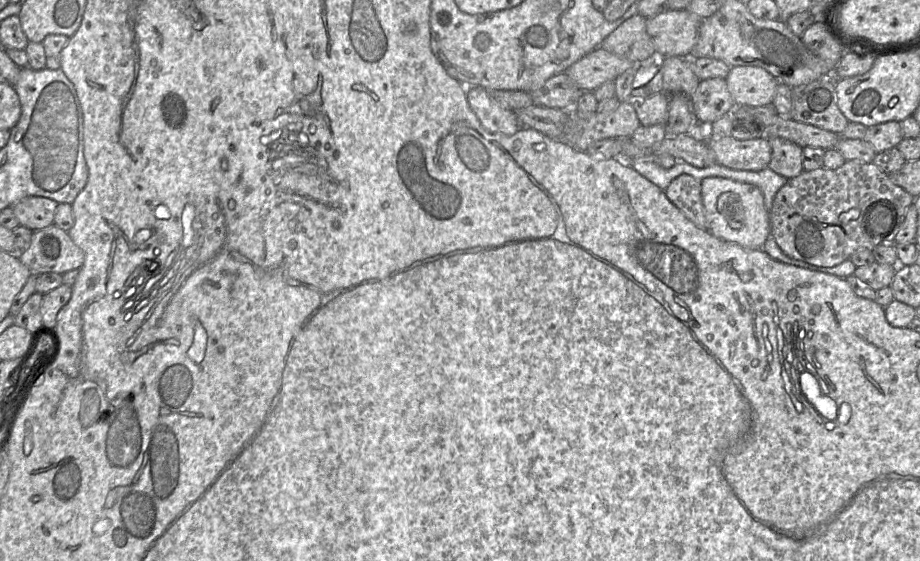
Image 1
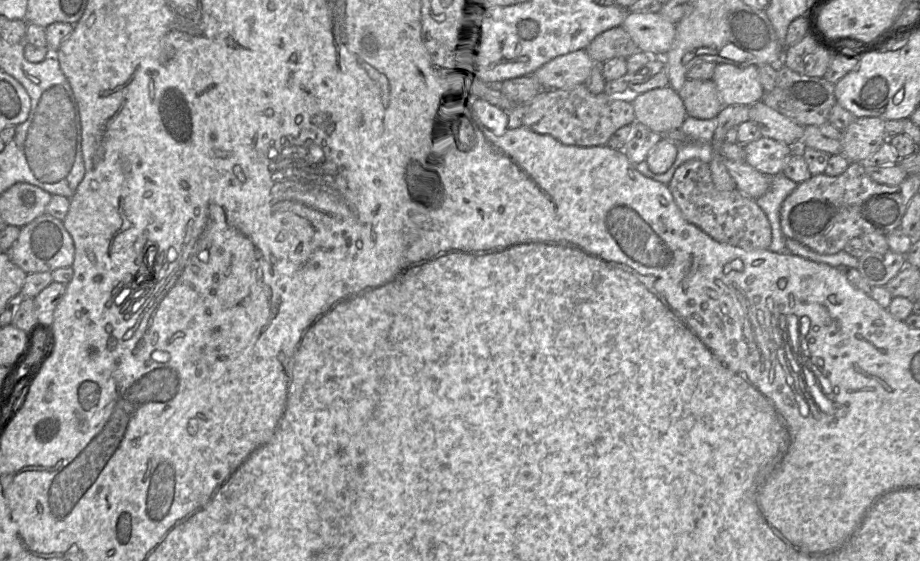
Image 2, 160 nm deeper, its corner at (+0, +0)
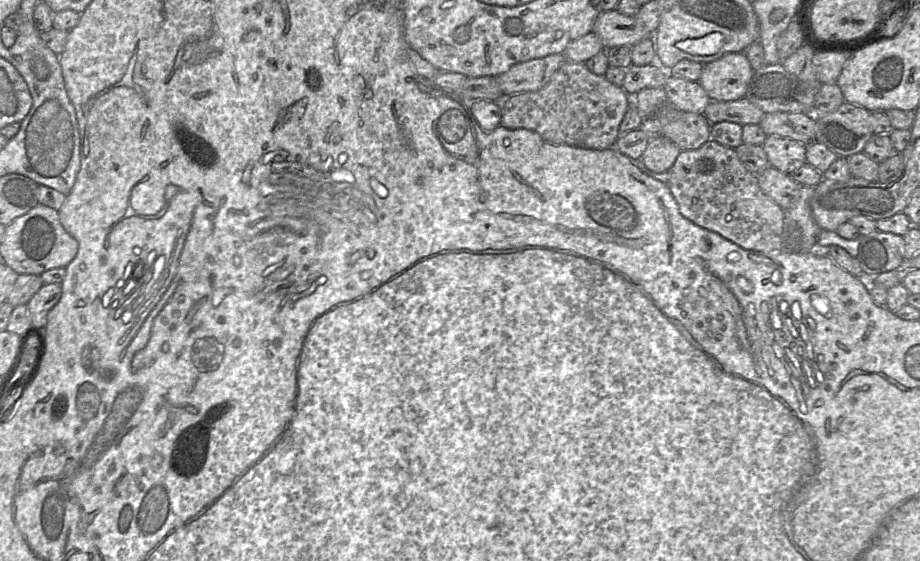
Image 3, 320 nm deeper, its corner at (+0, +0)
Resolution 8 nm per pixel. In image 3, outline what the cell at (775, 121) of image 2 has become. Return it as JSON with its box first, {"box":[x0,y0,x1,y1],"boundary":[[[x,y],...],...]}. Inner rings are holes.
{"box":[704,97,764,124],"boundary":[[[745,97],[735,101],[710,101],[704,115],[711,124],[721,121],[746,124],[760,124],[764,113]]]}

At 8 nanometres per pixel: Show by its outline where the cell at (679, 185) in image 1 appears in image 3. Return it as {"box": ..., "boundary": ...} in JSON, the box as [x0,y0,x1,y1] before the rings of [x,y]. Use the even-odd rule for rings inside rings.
{"box":[667,139,786,250],"boundary":[[[709,139],[698,149],[681,150],[667,172],[670,174],[667,185],[685,218],[745,250],[786,250],[784,210],[763,193],[757,175],[744,167],[735,149]]]}

